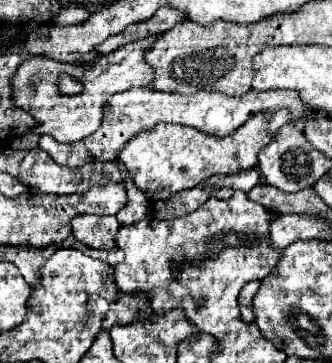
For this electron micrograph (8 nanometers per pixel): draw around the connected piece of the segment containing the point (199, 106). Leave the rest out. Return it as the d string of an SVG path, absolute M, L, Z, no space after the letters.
M131 88L107 100L103 124L95 134L83 140L77 140L75 144L59 144L53 136L45 134L39 140L39 148L45 150L61 166L81 168L83 164L97 162L97 160L113 162L115 156L119 154L119 148L123 148L123 144L127 144L131 136L137 136L143 130L151 130L159 122L177 122L177 124L197 128L199 132L205 132L209 136L223 138L231 134L235 128L243 126L251 116L259 112L275 112L275 108L287 108L291 112L291 120L289 120L291 126L295 126L303 116L309 116L311 112L315 112L313 108L307 108L303 100L299 100L297 92L291 92L291 90L265 90L265 92L249 90L247 94L239 98L239 96L227 96L223 92L195 92L191 96L183 96L183 94L155 92L151 88Z

